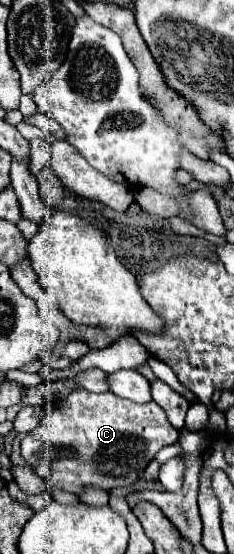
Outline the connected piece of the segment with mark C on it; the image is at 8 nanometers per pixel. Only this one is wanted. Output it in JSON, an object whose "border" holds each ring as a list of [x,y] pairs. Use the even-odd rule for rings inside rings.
{"border":[[[84,388],[72,390],[56,410],[50,410],[46,418],[22,440],[22,456],[44,480],[52,486],[64,488],[72,494],[78,494],[84,486],[96,486],[102,490],[112,490],[118,486],[130,486],[136,482],[156,452],[164,446],[170,446],[178,440],[178,430],[170,426],[164,410],[156,402],[130,402],[118,398],[112,392],[94,394]]]}

